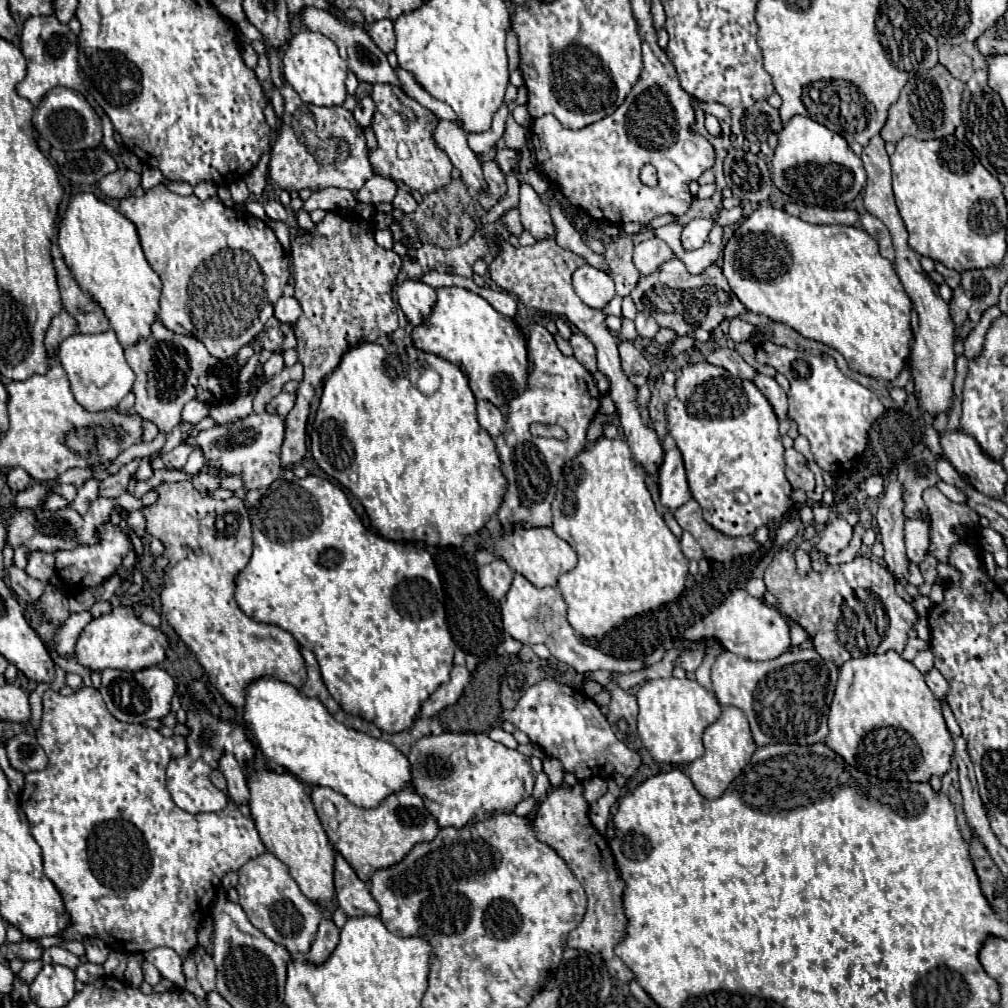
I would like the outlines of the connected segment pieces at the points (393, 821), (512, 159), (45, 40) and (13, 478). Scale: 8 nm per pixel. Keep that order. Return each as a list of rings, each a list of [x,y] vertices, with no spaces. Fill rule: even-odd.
[[[315,786],[315,790],[311,792],[311,800],[315,804],[319,820],[321,820],[323,828],[325,828],[333,848],[349,862],[349,866],[357,872],[357,876],[365,884],[369,884],[371,874],[375,870],[389,868],[389,866],[397,864],[399,860],[403,860],[407,856],[407,852],[415,844],[431,842],[439,832],[439,826],[437,826],[435,818],[429,814],[429,810],[423,804],[423,798],[419,798],[411,788],[389,794],[375,808],[359,808],[359,806],[351,804],[345,796],[337,794],[335,790],[325,788],[325,786]],[[325,798],[333,800],[333,804],[337,808],[335,818],[329,818],[329,816],[323,814],[321,802]]]
[[[503,148],[503,150],[497,152],[497,162],[499,162],[499,168],[505,174],[509,174],[515,168],[515,164],[519,162],[519,152],[517,150],[509,150],[509,148]]]
[[[31,16],[25,20],[21,32],[21,52],[27,60],[27,76],[17,84],[17,94],[27,98],[33,106],[39,106],[41,98],[55,86],[85,90],[79,78],[77,36],[55,16]]]
[[[13,468],[9,474],[7,474],[7,484],[13,492],[21,492],[29,486],[31,482],[31,476],[23,470],[23,468]]]

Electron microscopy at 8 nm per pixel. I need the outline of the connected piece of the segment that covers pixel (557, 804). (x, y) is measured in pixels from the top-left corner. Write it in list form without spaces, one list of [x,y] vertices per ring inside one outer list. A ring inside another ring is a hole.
[[[581,784],[571,788],[553,788],[547,798],[541,802],[535,820],[533,820],[535,838],[539,842],[551,846],[571,868],[571,872],[579,878],[585,894],[587,894],[587,912],[583,916],[583,922],[569,934],[569,948],[587,950],[591,954],[597,954],[607,964],[607,970],[613,978],[619,978],[621,982],[631,982],[635,976],[625,966],[621,958],[615,956],[613,948],[623,940],[623,932],[627,926],[627,916],[623,910],[623,880],[619,876],[619,870],[615,866],[615,858],[609,850],[609,844],[603,840],[603,836],[595,830],[595,826],[589,820],[589,804],[583,798]]]

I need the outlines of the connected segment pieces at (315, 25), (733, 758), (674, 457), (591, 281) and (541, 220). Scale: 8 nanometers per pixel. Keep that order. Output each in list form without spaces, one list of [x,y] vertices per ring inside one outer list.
[[[307,6],[303,8],[297,18],[301,20],[301,24],[307,28],[307,30],[315,30],[315,32],[321,32],[323,36],[327,36],[329,40],[333,40],[337,46],[339,46],[339,54],[341,58],[347,62],[349,70],[363,82],[385,82],[385,84],[395,84],[395,86],[401,86],[395,70],[389,66],[387,62],[387,56],[375,46],[375,42],[371,40],[371,36],[365,32],[365,28],[361,26],[355,26],[355,24],[349,24],[345,20],[339,20],[337,16],[325,12],[325,10],[319,10],[315,6]]]
[[[723,706],[719,720],[703,732],[703,744],[705,744],[705,754],[687,766],[687,774],[701,796],[719,798],[723,790],[731,784],[731,780],[739,776],[741,770],[749,764],[751,754],[757,748],[745,714],[735,706]]]
[[[677,448],[667,450],[663,456],[663,464],[659,468],[659,494],[661,504],[669,510],[677,510],[691,500],[683,460]]]
[[[583,264],[573,272],[573,288],[577,296],[591,308],[605,308],[615,296],[611,276],[589,264]]]
[[[521,184],[521,202],[519,202],[519,212],[521,212],[521,222],[523,228],[537,240],[547,240],[555,238],[555,226],[551,222],[549,206],[539,198],[539,194],[527,186]]]

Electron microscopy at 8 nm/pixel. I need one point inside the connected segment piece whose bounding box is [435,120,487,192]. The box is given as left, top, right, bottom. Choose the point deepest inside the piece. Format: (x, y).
(449, 136)

